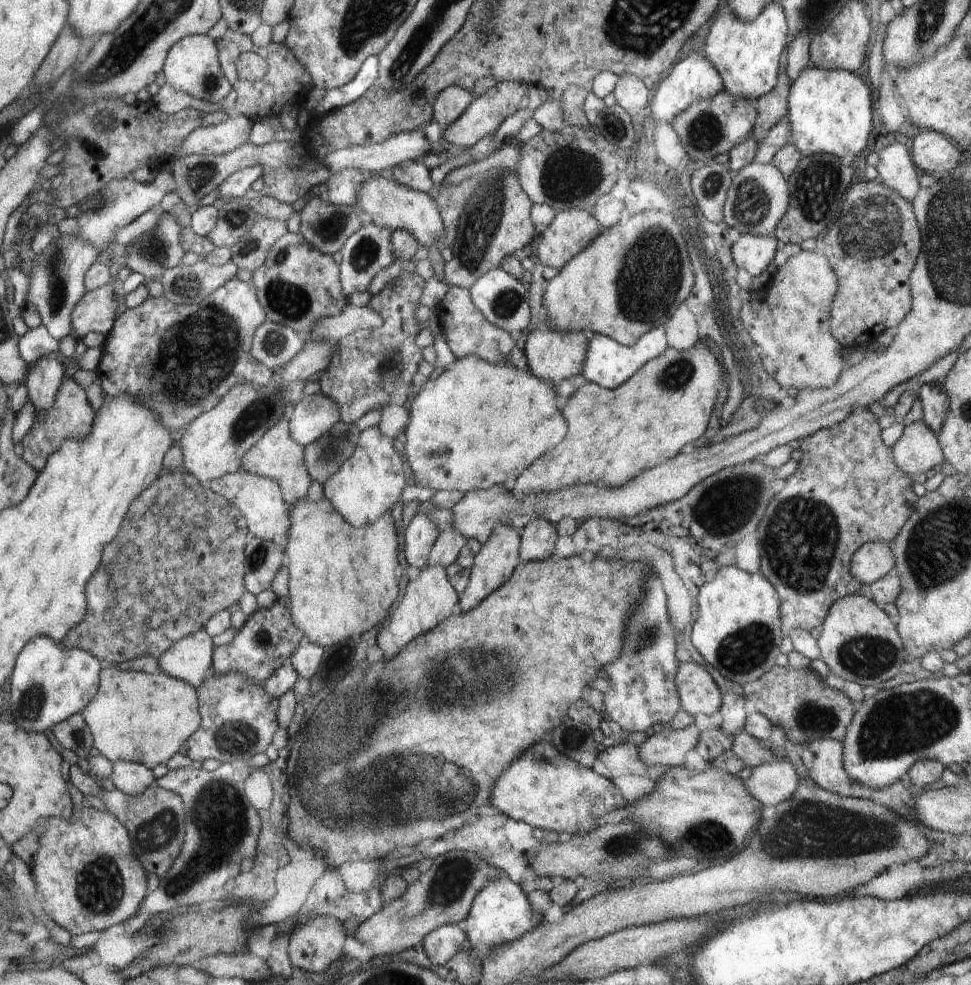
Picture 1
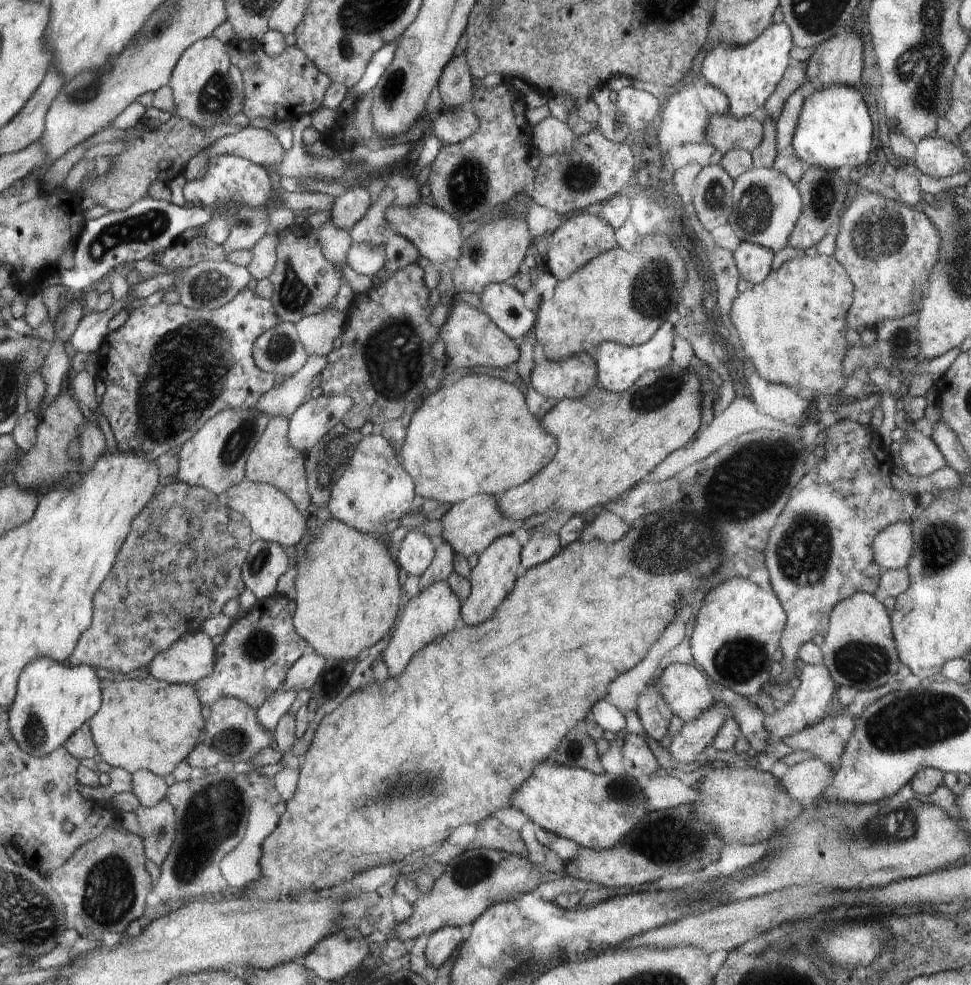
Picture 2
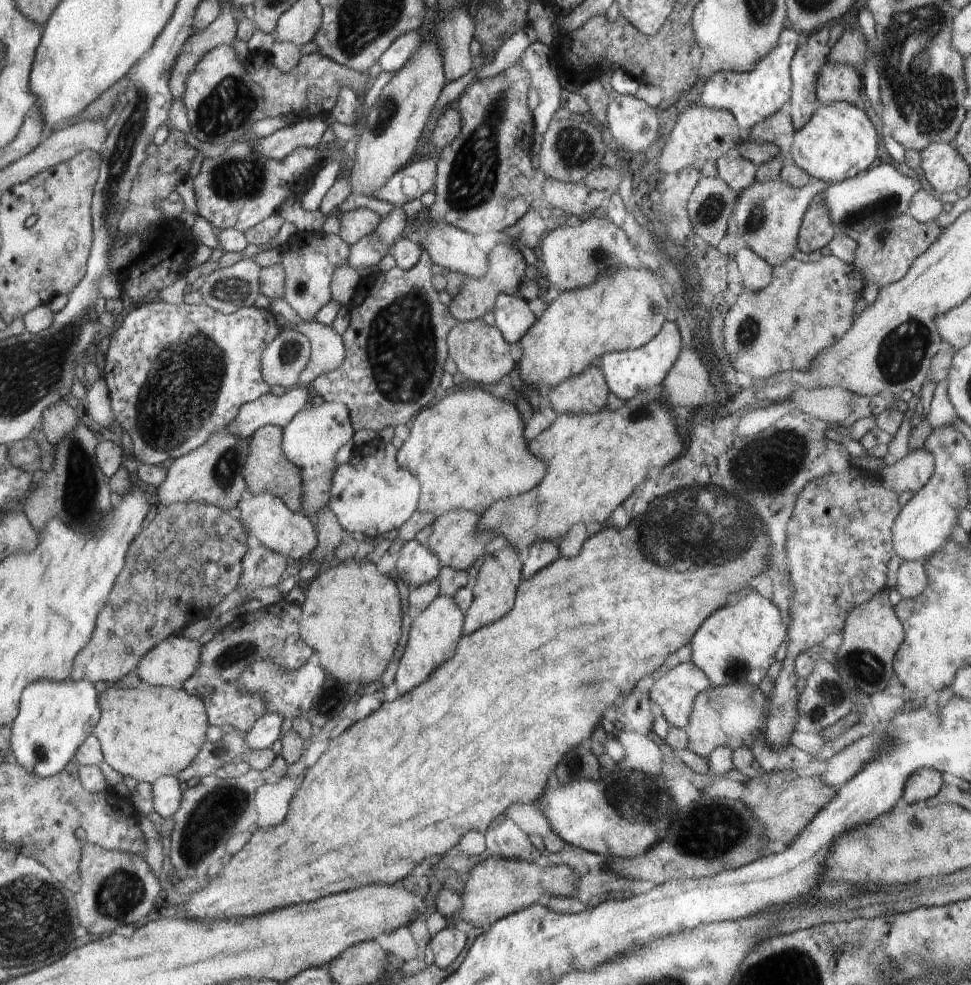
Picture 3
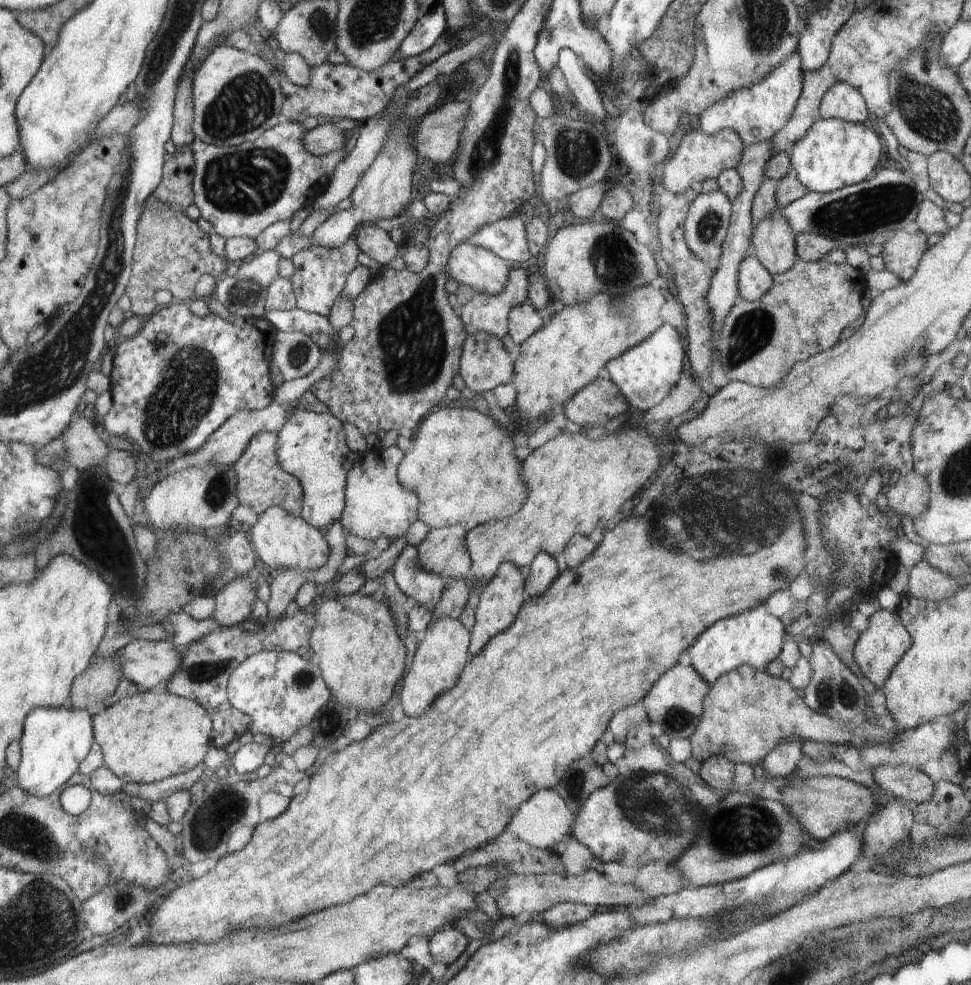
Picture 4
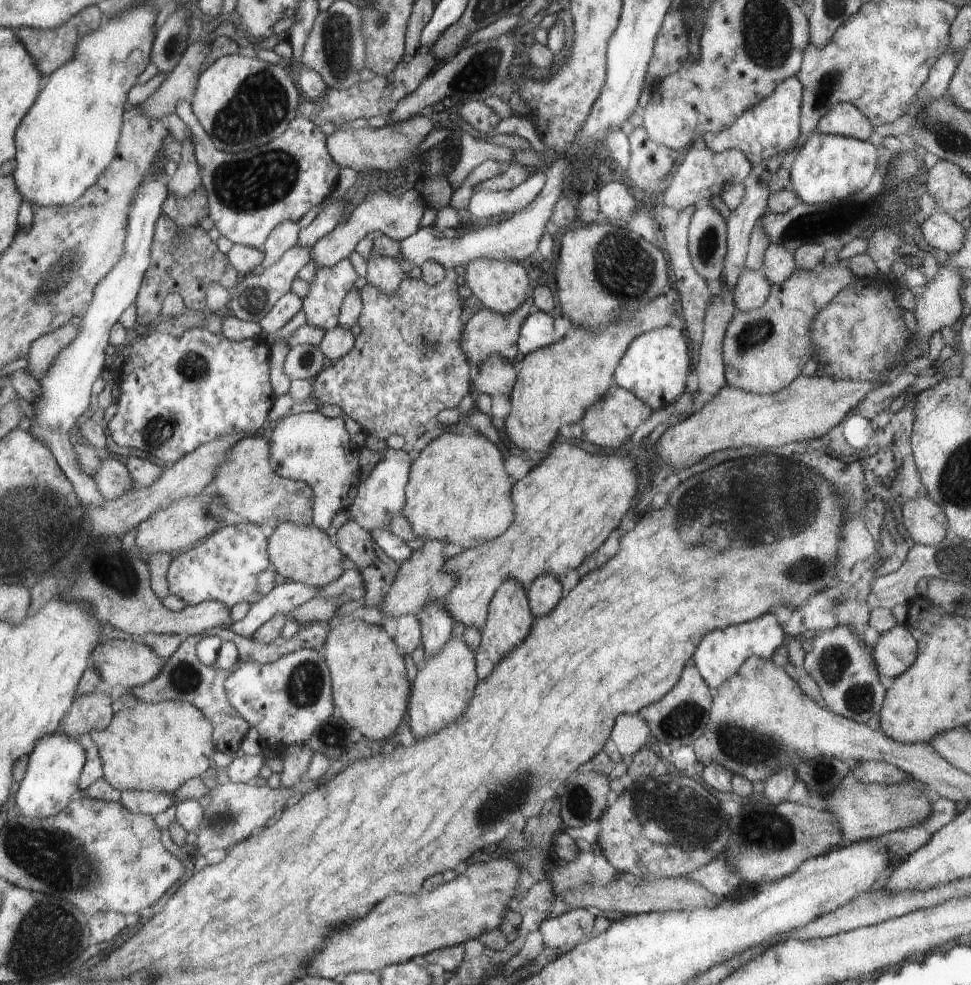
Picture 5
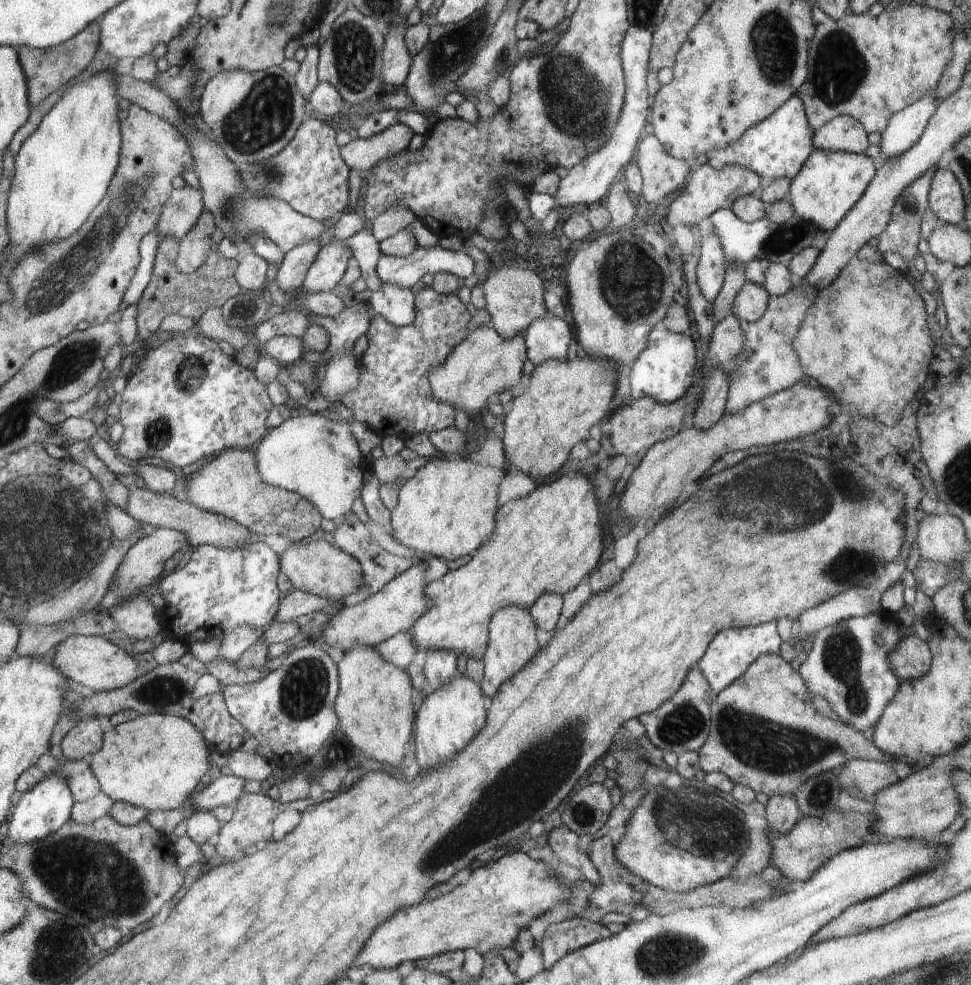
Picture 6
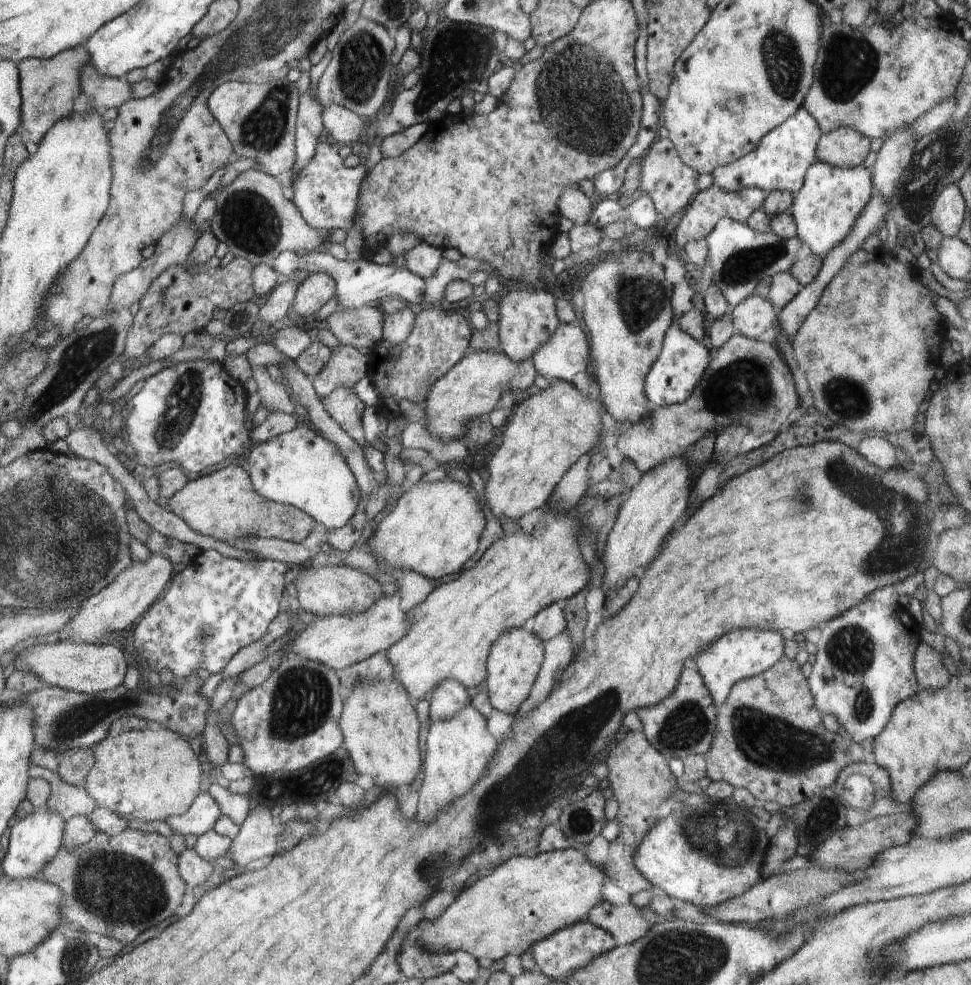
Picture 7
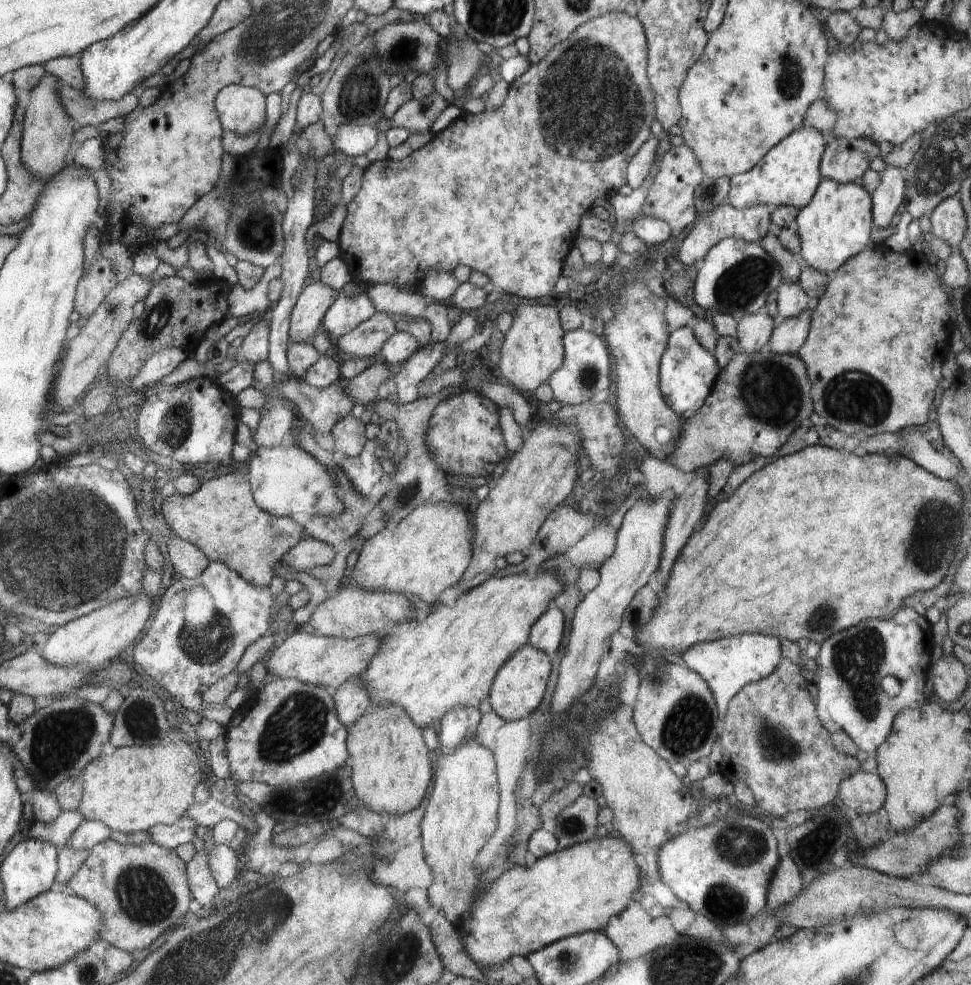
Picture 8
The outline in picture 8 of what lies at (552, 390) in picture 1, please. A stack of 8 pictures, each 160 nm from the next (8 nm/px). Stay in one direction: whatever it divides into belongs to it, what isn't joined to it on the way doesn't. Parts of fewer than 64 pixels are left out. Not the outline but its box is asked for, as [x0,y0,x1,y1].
[350,502,472,605]

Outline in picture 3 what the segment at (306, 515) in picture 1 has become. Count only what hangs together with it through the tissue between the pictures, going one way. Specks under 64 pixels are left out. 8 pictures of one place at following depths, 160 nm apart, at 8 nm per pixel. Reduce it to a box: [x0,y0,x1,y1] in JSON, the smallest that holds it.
[300,554,402,684]

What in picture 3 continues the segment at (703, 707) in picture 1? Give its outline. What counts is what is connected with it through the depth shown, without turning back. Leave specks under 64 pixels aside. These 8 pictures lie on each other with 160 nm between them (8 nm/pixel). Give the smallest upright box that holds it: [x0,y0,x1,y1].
[649,662,710,730]

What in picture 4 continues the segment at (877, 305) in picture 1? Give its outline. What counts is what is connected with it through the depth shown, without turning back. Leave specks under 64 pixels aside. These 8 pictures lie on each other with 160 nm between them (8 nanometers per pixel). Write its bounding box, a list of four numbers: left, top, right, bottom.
[882,230,928,281]

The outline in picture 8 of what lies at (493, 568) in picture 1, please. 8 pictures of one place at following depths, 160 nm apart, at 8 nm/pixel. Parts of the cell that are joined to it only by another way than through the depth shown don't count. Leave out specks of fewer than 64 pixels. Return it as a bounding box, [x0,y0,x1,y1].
[488,643,550,721]

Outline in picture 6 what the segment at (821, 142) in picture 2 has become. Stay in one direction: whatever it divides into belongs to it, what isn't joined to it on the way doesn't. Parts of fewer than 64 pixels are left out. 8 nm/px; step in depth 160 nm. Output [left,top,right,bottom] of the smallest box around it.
[788,148,874,235]

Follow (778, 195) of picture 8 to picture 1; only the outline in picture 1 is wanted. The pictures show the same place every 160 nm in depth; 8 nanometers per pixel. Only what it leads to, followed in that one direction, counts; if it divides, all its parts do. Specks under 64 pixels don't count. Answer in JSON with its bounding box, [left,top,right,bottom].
[702,3,788,103]

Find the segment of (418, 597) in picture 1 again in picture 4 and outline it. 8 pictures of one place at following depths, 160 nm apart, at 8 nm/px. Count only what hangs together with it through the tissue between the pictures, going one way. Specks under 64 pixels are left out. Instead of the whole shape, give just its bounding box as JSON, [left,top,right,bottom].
[400,619,472,717]

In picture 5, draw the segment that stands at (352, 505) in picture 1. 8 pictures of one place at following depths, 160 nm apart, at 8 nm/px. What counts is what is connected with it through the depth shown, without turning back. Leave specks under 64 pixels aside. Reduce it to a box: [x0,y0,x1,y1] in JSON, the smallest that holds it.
[350,448,413,534]

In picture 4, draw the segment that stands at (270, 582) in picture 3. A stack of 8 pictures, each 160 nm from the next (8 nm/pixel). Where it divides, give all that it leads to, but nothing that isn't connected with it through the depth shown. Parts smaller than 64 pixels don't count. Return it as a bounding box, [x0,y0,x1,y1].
[211,577,257,628]

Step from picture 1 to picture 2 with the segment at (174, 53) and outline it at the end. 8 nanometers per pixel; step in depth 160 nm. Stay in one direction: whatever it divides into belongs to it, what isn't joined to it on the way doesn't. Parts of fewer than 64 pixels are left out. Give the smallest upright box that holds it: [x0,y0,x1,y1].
[169,37,244,130]

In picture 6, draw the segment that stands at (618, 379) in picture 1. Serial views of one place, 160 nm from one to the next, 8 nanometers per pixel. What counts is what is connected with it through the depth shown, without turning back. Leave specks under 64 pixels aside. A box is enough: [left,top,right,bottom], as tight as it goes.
[629,324,696,404]

